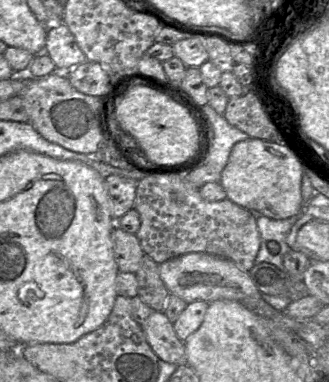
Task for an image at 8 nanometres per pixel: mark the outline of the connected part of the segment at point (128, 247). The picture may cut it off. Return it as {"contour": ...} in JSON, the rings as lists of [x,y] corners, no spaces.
{"contour":[[[115,226],[112,231],[112,243],[119,272],[136,273],[144,256],[136,235]]]}

